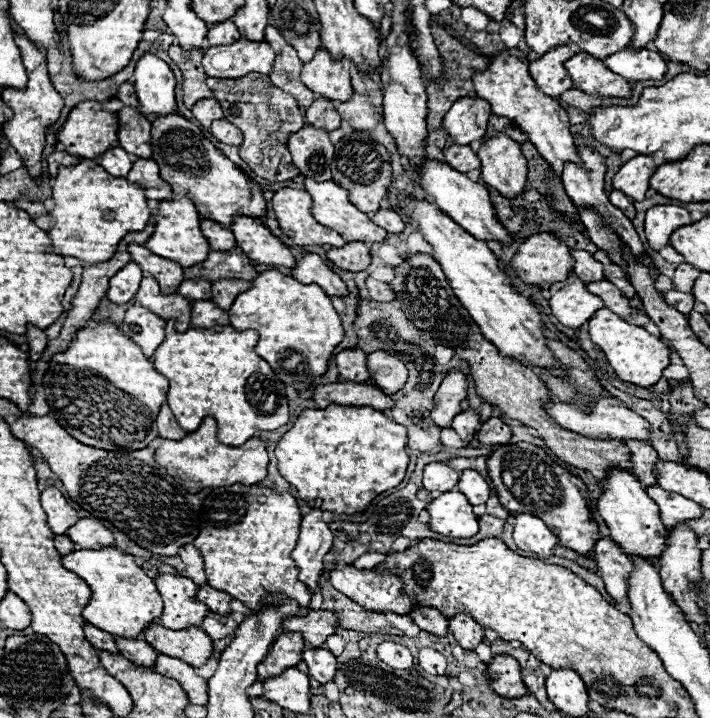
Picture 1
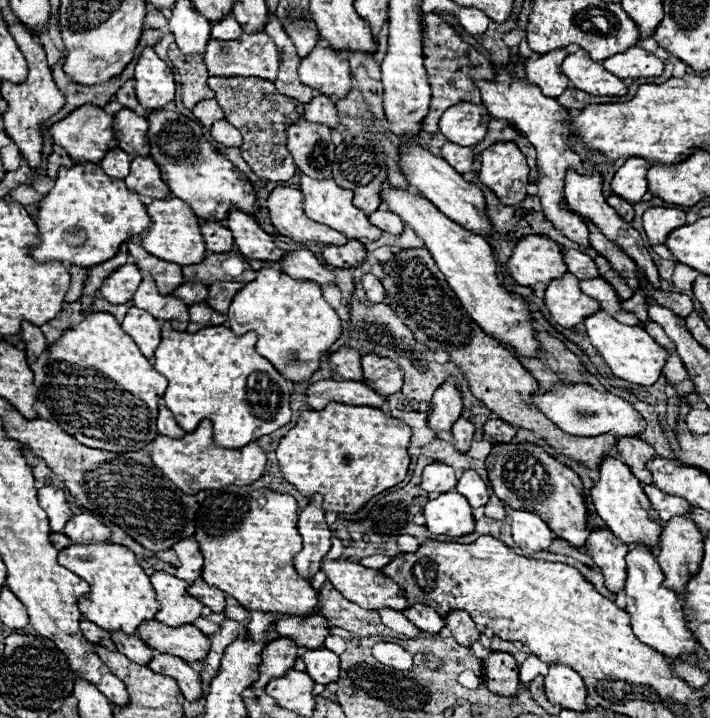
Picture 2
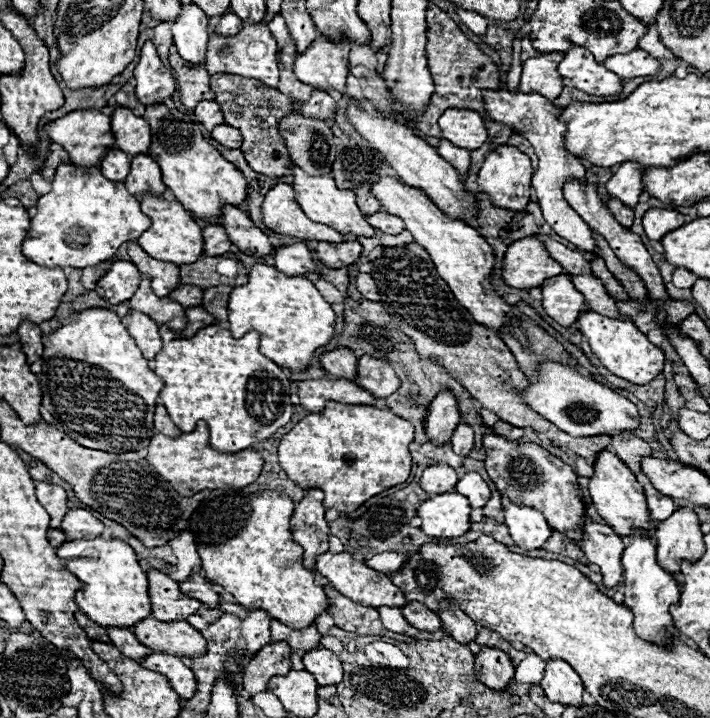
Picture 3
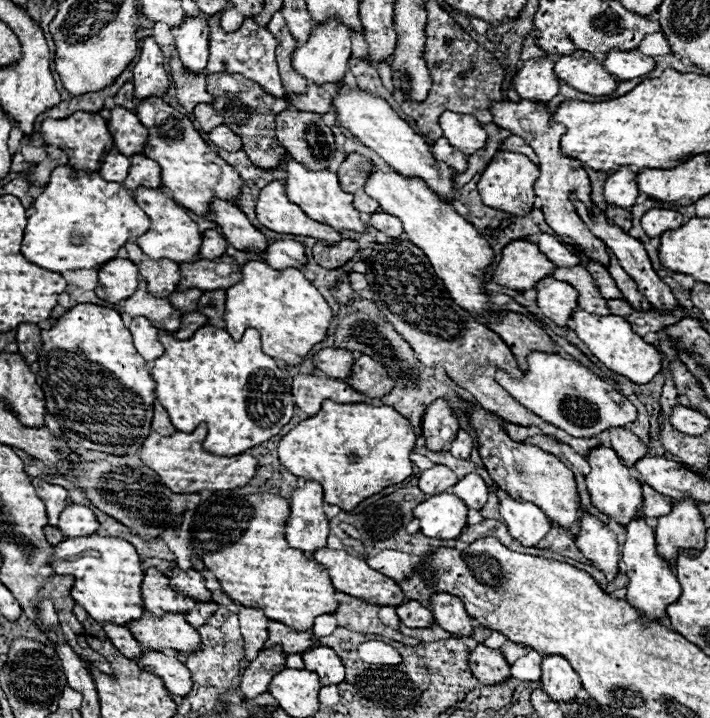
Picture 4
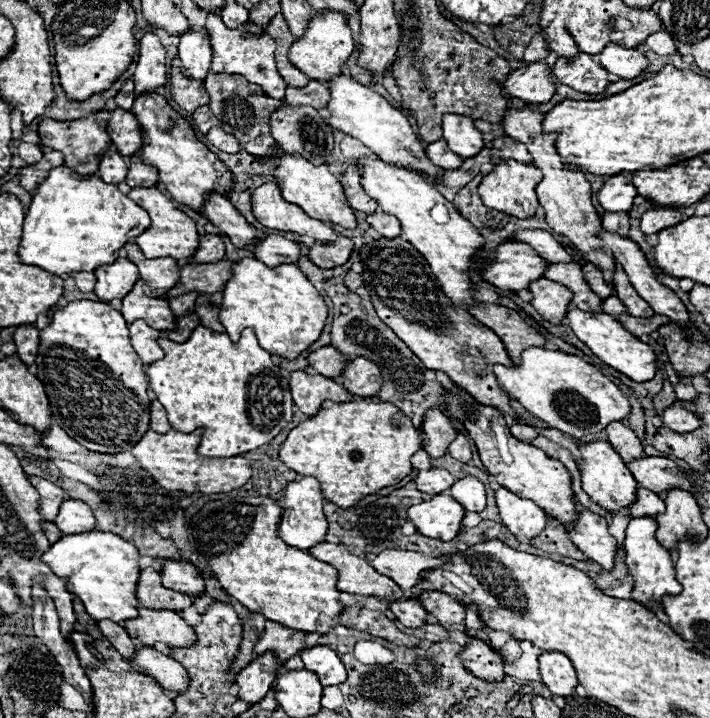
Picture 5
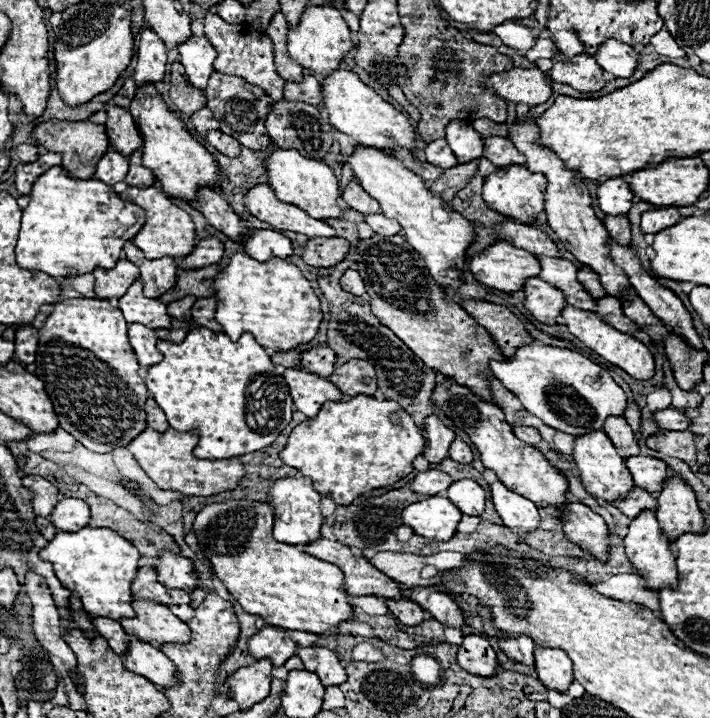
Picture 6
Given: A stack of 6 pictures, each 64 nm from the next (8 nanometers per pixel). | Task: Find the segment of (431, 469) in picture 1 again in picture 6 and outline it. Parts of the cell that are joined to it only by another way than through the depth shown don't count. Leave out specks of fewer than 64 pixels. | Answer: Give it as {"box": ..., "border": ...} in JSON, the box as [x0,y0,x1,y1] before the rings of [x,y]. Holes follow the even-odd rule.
{"box":[412,470,452,496],"border":[[[442,470],[418,472],[416,478],[412,480],[414,492],[424,494],[424,496],[436,496],[436,494],[448,490],[450,484],[452,484],[452,478],[446,472],[442,472]]]}

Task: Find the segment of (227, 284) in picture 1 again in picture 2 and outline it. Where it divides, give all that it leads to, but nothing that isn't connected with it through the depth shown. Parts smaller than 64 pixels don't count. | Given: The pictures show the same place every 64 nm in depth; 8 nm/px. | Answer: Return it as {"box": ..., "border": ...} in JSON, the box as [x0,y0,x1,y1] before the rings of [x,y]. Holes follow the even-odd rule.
{"box":[208,282,244,314],"border":[[[214,282],[212,286],[208,286],[208,304],[214,308],[214,310],[218,310],[218,312],[222,312],[222,314],[226,314],[228,312],[228,308],[230,308],[230,302],[232,302],[232,298],[234,298],[234,294],[238,292],[238,290],[242,290],[244,288],[244,284],[236,284],[236,282]]]}

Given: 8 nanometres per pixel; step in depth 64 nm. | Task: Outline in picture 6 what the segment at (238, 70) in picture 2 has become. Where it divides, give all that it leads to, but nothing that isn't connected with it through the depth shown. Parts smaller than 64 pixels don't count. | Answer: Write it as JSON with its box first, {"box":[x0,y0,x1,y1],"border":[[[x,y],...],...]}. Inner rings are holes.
{"box":[204,12,284,100],"border":[[[212,12],[206,14],[204,32],[206,32],[206,38],[212,42],[212,46],[218,52],[218,56],[214,60],[214,70],[216,72],[240,76],[248,84],[260,86],[268,96],[272,96],[272,100],[280,100],[282,98],[284,80],[276,74],[274,56],[272,56],[274,46],[272,46],[272,40],[264,32],[254,30],[246,22],[242,22],[242,24],[228,24],[218,14],[212,14]]]}

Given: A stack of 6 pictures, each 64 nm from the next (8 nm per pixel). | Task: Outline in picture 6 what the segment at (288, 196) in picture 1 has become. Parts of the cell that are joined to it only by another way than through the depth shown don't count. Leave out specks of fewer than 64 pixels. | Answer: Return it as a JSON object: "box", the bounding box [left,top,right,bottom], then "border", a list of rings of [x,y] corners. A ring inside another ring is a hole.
{"box":[244,184,336,238],"border":[[[258,184],[248,190],[244,204],[252,216],[274,226],[276,230],[290,230],[306,234],[308,238],[334,238],[336,232],[326,222],[310,218],[304,210],[294,204],[284,204],[276,198],[272,186]]]}

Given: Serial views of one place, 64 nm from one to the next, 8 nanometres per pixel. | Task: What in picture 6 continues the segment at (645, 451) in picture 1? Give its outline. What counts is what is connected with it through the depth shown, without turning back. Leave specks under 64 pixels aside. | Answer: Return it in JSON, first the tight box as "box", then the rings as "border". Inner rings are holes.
{"box":[602,416,640,458],"border":[[[610,416],[604,426],[602,426],[602,432],[608,434],[608,438],[612,440],[612,444],[622,450],[622,456],[624,458],[630,458],[630,456],[638,456],[640,454],[640,446],[638,446],[638,440],[632,432],[632,428],[626,424],[626,420],[622,416]]]}

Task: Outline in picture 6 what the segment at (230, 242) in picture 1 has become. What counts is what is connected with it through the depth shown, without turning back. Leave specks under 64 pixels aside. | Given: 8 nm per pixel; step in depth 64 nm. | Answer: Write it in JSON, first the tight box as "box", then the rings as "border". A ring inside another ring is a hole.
{"box":[182,238,224,270],"border":[[[202,238],[196,248],[192,250],[192,254],[188,254],[182,260],[182,270],[192,270],[192,268],[200,268],[200,266],[210,266],[210,264],[218,264],[224,256],[224,244],[214,238]]]}

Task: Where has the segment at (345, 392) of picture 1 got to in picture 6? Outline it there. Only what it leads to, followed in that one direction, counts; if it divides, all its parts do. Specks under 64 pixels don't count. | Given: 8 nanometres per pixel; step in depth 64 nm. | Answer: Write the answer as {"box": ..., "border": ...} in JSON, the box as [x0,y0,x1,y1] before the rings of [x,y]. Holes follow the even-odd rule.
{"box":[284,368,346,418],"border":[[[288,368],[284,372],[284,378],[288,382],[290,388],[290,396],[294,400],[294,406],[306,414],[308,418],[314,418],[320,410],[320,406],[326,400],[334,400],[340,402],[346,396],[338,390],[336,384],[332,384],[328,378],[316,376],[316,374],[308,374],[304,370],[296,370],[296,368]]]}

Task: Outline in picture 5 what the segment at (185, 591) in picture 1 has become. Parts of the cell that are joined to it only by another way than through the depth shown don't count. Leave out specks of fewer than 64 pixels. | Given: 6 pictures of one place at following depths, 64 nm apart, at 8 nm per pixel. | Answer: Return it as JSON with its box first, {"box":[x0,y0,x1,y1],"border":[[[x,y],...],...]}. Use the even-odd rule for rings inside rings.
{"box":[138,568,192,610],"border":[[[144,568],[138,580],[138,602],[152,610],[184,610],[192,606],[192,596],[162,586],[162,576],[154,568]]]}

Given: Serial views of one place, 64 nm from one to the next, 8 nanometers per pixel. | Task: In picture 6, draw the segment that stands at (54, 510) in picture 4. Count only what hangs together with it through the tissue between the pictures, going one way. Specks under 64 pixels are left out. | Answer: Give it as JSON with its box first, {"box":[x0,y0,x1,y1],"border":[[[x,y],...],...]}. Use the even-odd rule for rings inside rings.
{"box":[24,476,62,518],"border":[[[26,476],[24,486],[28,486],[34,492],[34,500],[32,500],[34,512],[38,516],[48,518],[52,514],[52,510],[56,508],[56,502],[62,498],[60,490],[52,482],[48,482],[40,476]]]}

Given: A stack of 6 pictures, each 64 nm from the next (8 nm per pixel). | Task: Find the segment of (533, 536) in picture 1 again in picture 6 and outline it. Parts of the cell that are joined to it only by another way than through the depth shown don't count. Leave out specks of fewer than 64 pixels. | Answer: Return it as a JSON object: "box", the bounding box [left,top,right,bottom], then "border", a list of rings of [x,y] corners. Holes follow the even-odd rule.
{"box":[490,482,540,536],"border":[[[494,482],[490,486],[490,490],[492,490],[494,506],[496,506],[500,518],[504,520],[504,526],[508,526],[510,530],[516,530],[516,534],[520,534],[520,536],[524,536],[530,530],[536,530],[536,526],[540,526],[538,506],[532,500],[508,490],[502,482]]]}

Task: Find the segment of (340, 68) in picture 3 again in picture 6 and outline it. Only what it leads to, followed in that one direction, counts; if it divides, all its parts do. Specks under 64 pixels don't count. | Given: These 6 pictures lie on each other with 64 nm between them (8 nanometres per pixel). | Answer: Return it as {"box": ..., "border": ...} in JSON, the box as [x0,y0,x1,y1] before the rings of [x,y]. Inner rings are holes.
{"box":[288,6,354,78],"border":[[[308,6],[302,14],[300,24],[288,32],[288,54],[300,62],[310,74],[316,78],[322,78],[324,74],[330,74],[342,60],[344,56],[354,48],[350,40],[350,28],[340,16],[340,12],[332,6]]]}

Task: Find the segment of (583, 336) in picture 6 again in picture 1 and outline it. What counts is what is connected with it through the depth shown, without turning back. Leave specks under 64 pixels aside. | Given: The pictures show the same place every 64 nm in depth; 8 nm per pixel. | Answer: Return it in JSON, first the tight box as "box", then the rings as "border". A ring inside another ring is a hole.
{"box":[588,308,670,388],"border":[[[602,308],[598,314],[594,314],[588,324],[590,324],[588,332],[590,332],[592,342],[606,354],[610,366],[614,368],[620,380],[630,382],[640,388],[650,388],[662,378],[662,370],[670,364],[668,360],[670,348],[662,344],[658,336],[646,332],[642,326],[628,324],[620,316],[612,314],[608,308]]]}

